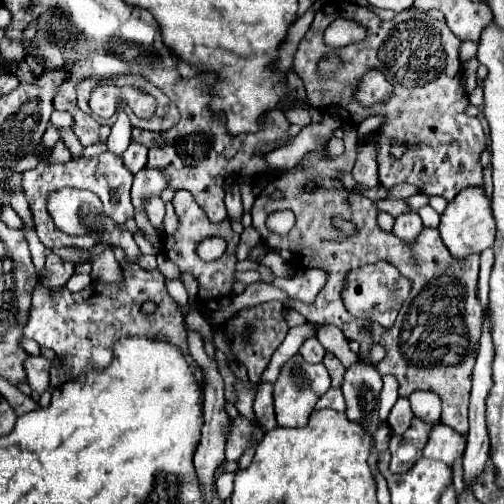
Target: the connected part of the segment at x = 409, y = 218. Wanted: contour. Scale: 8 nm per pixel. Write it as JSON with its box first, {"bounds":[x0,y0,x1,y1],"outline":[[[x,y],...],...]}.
{"bounds":[392,211,424,245],"outline":[[[410,211],[410,213],[406,213],[406,215],[396,217],[396,225],[394,225],[394,231],[392,231],[392,233],[394,233],[396,237],[400,237],[404,243],[414,245],[416,237],[420,235],[422,229],[424,229],[422,219],[418,217],[416,211]]]}

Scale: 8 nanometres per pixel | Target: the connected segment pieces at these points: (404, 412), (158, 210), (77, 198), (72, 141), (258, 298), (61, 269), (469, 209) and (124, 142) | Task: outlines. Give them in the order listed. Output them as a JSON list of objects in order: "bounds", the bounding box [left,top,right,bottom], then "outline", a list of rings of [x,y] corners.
[{"bounds":[388,397,414,435],"outline":[[[400,397],[396,401],[396,405],[392,407],[392,411],[390,411],[390,417],[388,417],[388,425],[390,425],[392,433],[394,435],[402,435],[408,429],[412,417],[414,417],[414,413],[410,409],[410,401],[404,399],[404,397]]]},{"bounds":[144,195,164,227],"outline":[[[150,195],[144,199],[144,211],[148,215],[148,221],[154,227],[160,227],[164,221],[164,201],[158,195]]]},{"bounds":[46,189,140,257],"outline":[[[58,189],[58,191],[52,191],[48,195],[48,205],[46,205],[54,225],[68,233],[68,235],[88,235],[88,233],[100,233],[100,243],[102,245],[110,245],[110,247],[122,247],[126,251],[128,257],[138,257],[140,255],[140,249],[138,245],[134,243],[134,237],[132,233],[128,231],[126,225],[116,225],[102,209],[102,201],[94,195],[94,193],[88,193],[88,191],[76,191],[76,189]]]},{"bounds":[58,129,84,157],"outline":[[[58,129],[58,133],[60,133],[60,139],[64,141],[64,145],[68,147],[68,151],[70,151],[74,157],[78,157],[84,147],[80,145],[80,141],[78,141],[76,135],[72,133],[72,129]]]},{"bounds":[232,283,290,311],"outline":[[[253,283],[246,287],[246,291],[240,297],[236,297],[232,301],[232,305],[240,311],[244,307],[256,307],[258,303],[266,303],[266,301],[272,300],[281,301],[285,304],[289,299],[290,297],[285,291],[282,289],[278,291],[278,287],[274,287],[272,284]]]},{"bounds":[40,255,74,287],"outline":[[[48,255],[40,283],[46,287],[64,287],[72,275],[74,275],[72,263],[64,263],[58,255]]]},{"bounds":[438,187,496,259],"outline":[[[466,187],[464,191],[460,191],[460,195],[456,195],[456,199],[450,201],[446,211],[442,213],[438,231],[440,231],[440,237],[446,245],[446,249],[456,259],[464,259],[472,253],[482,253],[484,249],[492,247],[496,225],[494,225],[490,199],[486,197],[486,191],[478,189],[478,187]]]},{"bounds":[106,111,132,155],"outline":[[[120,111],[118,121],[112,125],[112,133],[106,141],[108,151],[114,153],[114,155],[122,155],[130,145],[130,131],[132,131],[132,127],[130,127],[128,115],[124,111]]]}]

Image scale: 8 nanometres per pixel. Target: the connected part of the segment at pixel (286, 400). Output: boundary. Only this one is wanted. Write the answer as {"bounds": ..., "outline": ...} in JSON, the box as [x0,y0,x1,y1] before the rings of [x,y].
{"bounds":[274,353,330,427],"outline":[[[300,353],[290,357],[274,381],[274,409],[280,427],[304,427],[316,401],[330,389],[330,375],[322,363],[310,365],[302,361]]]}

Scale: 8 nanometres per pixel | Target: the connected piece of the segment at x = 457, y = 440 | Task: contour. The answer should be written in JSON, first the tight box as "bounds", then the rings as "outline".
{"bounds":[422,423,464,465],"outline":[[[442,423],[434,425],[428,437],[428,445],[422,453],[424,457],[452,465],[464,453],[464,435],[456,433],[452,427],[446,427]]]}

